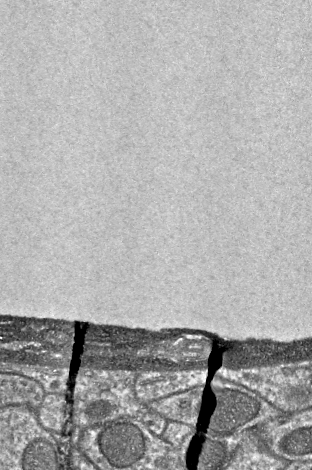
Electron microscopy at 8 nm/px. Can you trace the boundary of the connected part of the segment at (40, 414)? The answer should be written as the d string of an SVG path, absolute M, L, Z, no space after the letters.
M45 394L39 407L33 411L39 425L50 433L61 432L66 421L72 416L70 403L55 394Z

